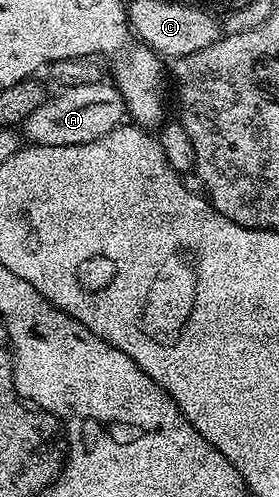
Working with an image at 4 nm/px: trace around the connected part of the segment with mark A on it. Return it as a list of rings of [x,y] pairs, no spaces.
[[[110,81],[69,86],[55,93],[23,121],[22,137],[32,146],[89,144],[124,125],[125,94]]]

